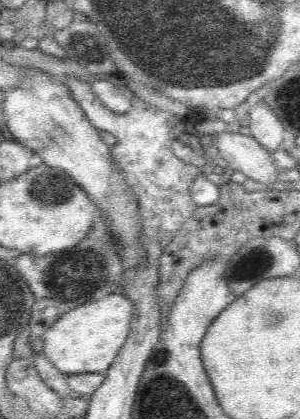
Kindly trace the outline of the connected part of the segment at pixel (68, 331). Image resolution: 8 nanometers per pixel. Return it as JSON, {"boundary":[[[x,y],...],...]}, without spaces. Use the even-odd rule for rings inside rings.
{"boundary":[[[108,292],[108,296],[92,298],[70,309],[41,336],[44,356],[60,371],[69,376],[86,372],[105,374],[122,348],[129,331],[133,302],[126,295]]]}

